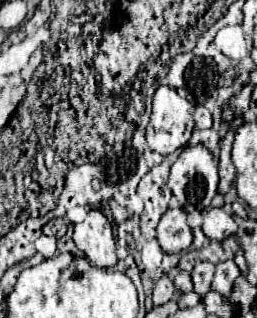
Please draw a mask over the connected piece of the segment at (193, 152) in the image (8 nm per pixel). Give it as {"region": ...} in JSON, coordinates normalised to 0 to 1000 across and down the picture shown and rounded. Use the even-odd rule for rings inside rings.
{"region":[[[786,456],[724,462],[661,531],[654,588],[693,632],[693,651],[708,651],[724,670],[809,664],[825,619],[848,607],[848,525],[840,525],[840,506],[833,506],[825,481]]]}

